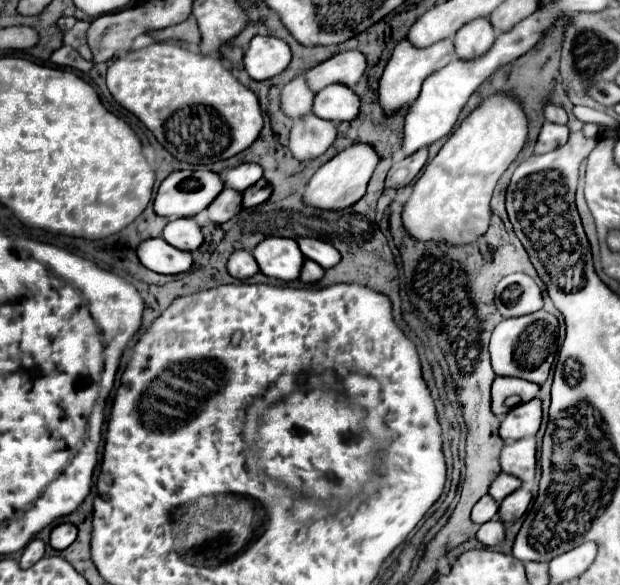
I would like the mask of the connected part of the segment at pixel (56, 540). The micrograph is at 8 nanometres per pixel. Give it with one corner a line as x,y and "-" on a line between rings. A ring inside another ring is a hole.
58,524
50,534
50,546
56,550
64,550
76,540
76,534
78,530
74,524

